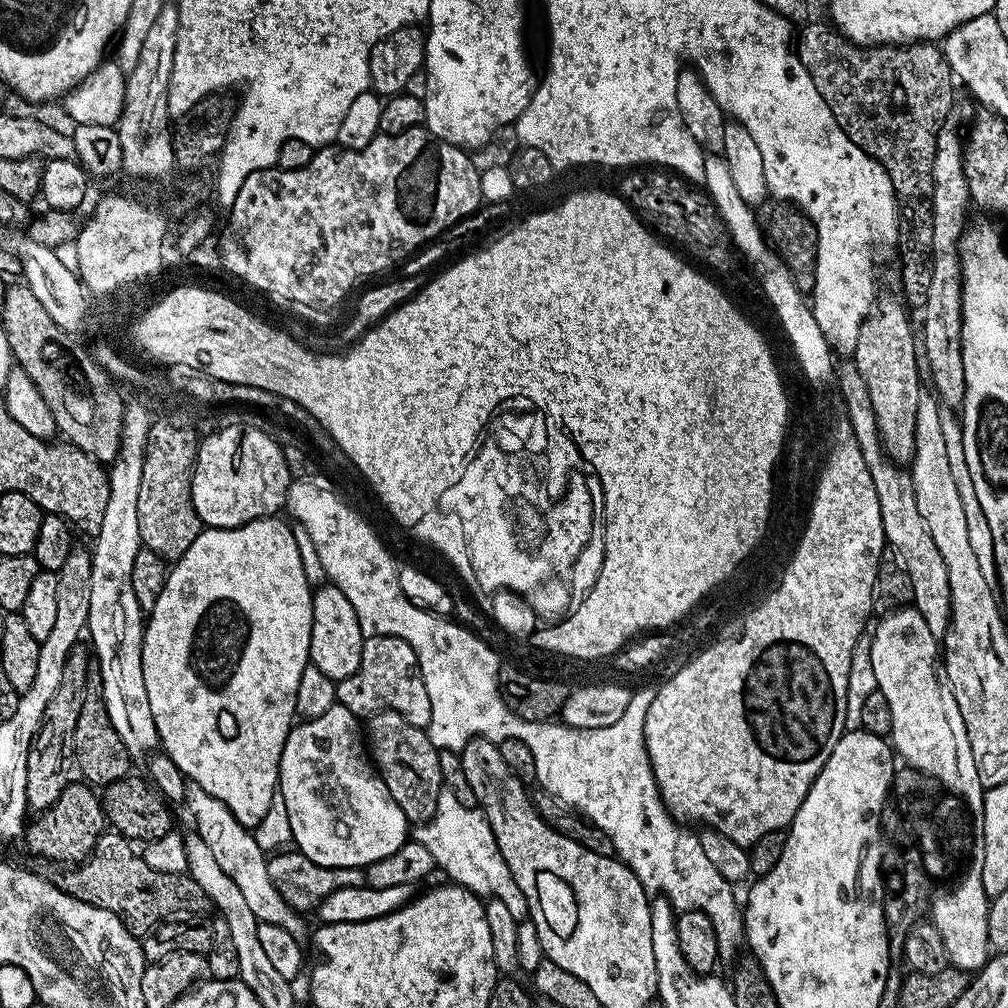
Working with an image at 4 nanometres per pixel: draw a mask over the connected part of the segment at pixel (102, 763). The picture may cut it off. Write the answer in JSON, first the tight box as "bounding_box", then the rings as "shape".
{"bounding_box":[74,662,134,786],"shape":[[[92,662],[88,666],[86,678],[86,698],[82,698],[82,714],[78,714],[78,726],[74,730],[74,750],[76,751],[75,767],[89,785],[107,786],[116,780],[129,775],[128,768],[134,763],[128,747],[122,742],[118,730],[114,730],[114,722],[110,722],[110,714],[106,714],[106,702],[102,690],[102,674],[100,665]]]}

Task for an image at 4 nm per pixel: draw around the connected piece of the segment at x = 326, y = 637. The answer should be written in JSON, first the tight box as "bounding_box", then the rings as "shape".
{"bounding_box":[308,582,365,682],"shape":[[[324,582],[321,588],[317,587],[312,593],[312,633],[308,655],[311,664],[331,680],[339,682],[350,678],[350,674],[358,670],[365,639],[358,614],[354,606],[350,606],[350,598],[346,598],[346,594],[342,594],[342,590],[331,582]]]}

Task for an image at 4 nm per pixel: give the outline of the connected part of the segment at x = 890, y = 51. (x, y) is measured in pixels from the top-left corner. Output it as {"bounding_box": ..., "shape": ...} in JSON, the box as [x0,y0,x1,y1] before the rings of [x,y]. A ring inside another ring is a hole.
{"bounding_box":[794,23,954,312],"shape":[[[805,23],[799,29],[794,44],[802,66],[810,74],[818,94],[832,108],[832,113],[842,130],[870,158],[874,158],[886,170],[894,186],[896,207],[900,213],[900,239],[898,256],[900,260],[900,284],[905,305],[916,312],[921,311],[927,301],[932,277],[932,195],[934,178],[932,167],[936,154],[936,135],[945,127],[948,111],[952,108],[952,84],[954,77],[946,62],[943,51],[935,43],[917,42],[914,44],[878,44],[865,46],[855,44],[840,33],[831,23]]]}

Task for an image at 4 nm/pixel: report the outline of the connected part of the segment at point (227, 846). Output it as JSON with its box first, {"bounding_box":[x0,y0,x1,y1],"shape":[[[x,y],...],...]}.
{"bounding_box":[187,784,304,941],"shape":[[[197,784],[187,785],[187,806],[189,814],[196,819],[194,831],[200,835],[202,842],[206,842],[206,846],[210,846],[218,866],[222,866],[222,870],[237,884],[238,891],[246,897],[254,918],[261,924],[282,926],[282,930],[289,932],[293,938],[303,941],[304,920],[300,917],[303,915],[297,909],[291,908],[282,898],[282,894],[278,894],[278,890],[274,890],[274,882],[270,882],[266,854],[258,846],[255,835],[244,828],[242,822],[234,818],[234,814],[230,814],[226,805],[218,802],[218,798],[206,794],[206,790],[202,790]]]}

